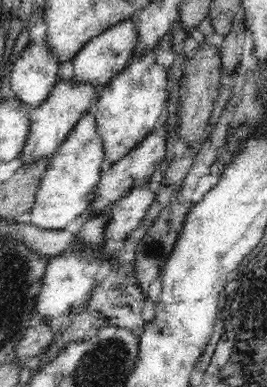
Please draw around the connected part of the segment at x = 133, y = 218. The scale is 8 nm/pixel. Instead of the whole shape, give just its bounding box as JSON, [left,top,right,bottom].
[105,185,155,240]

